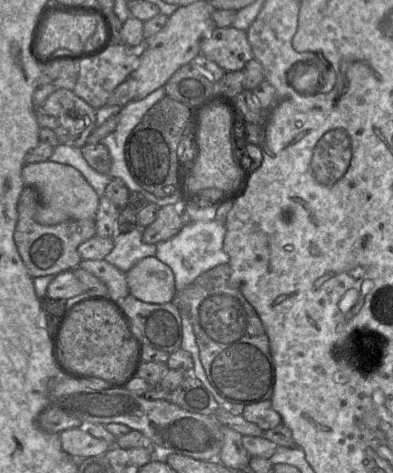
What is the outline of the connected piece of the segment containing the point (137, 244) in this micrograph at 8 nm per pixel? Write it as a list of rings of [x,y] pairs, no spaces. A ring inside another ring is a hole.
[[[135,228],[127,233],[116,233],[113,236],[114,247],[104,260],[127,272],[143,258],[155,256],[156,244],[144,243],[142,230]]]

